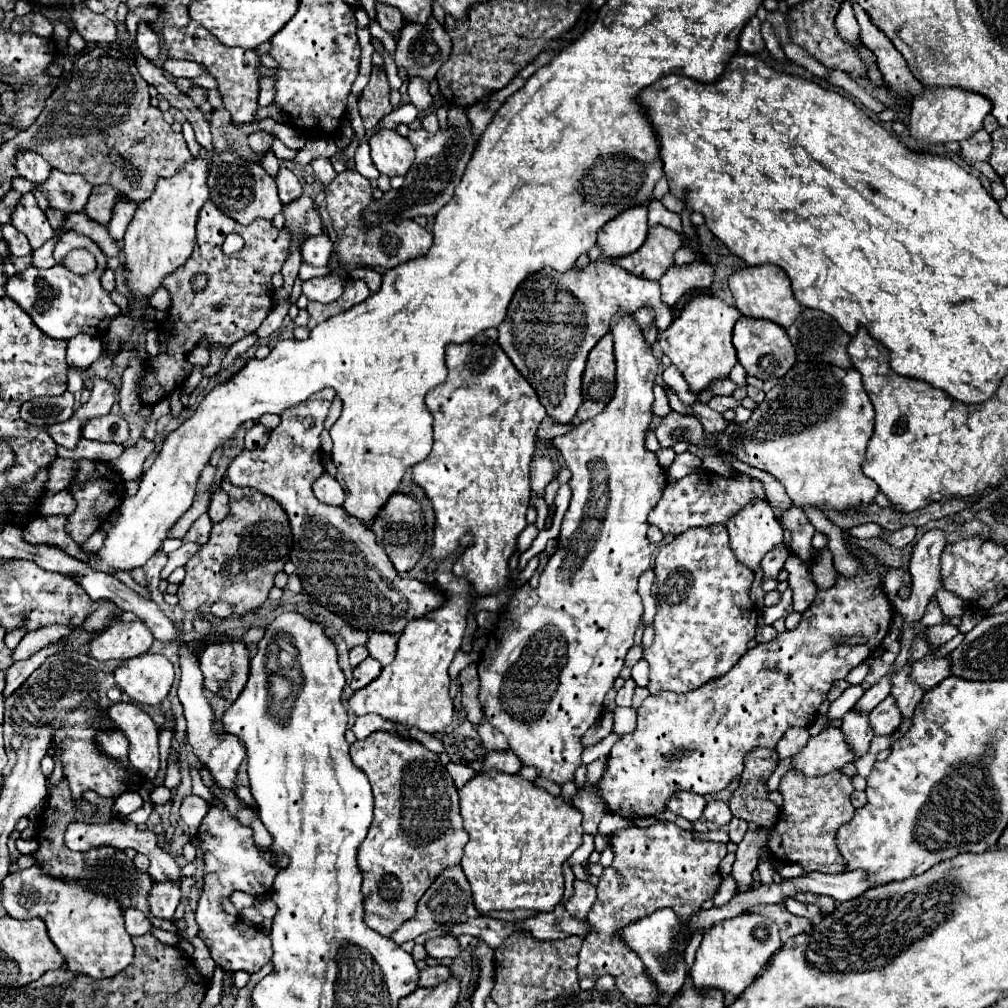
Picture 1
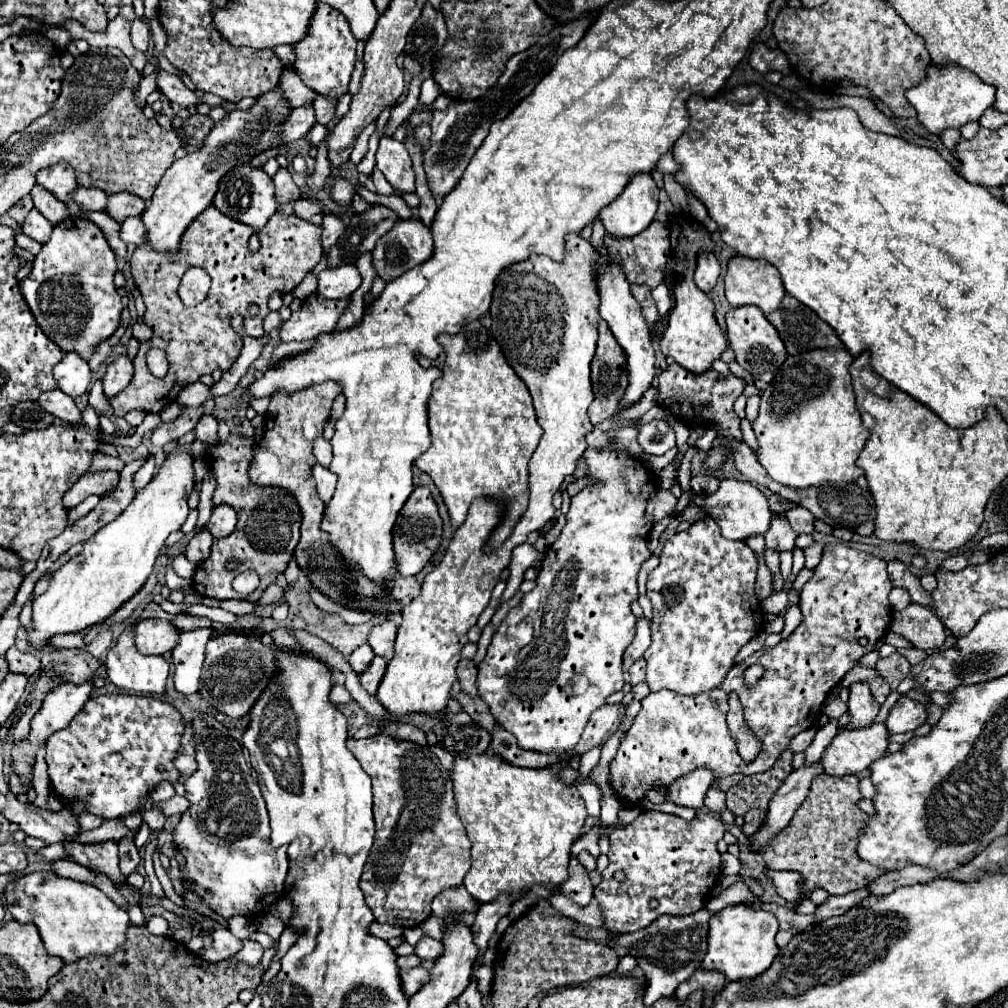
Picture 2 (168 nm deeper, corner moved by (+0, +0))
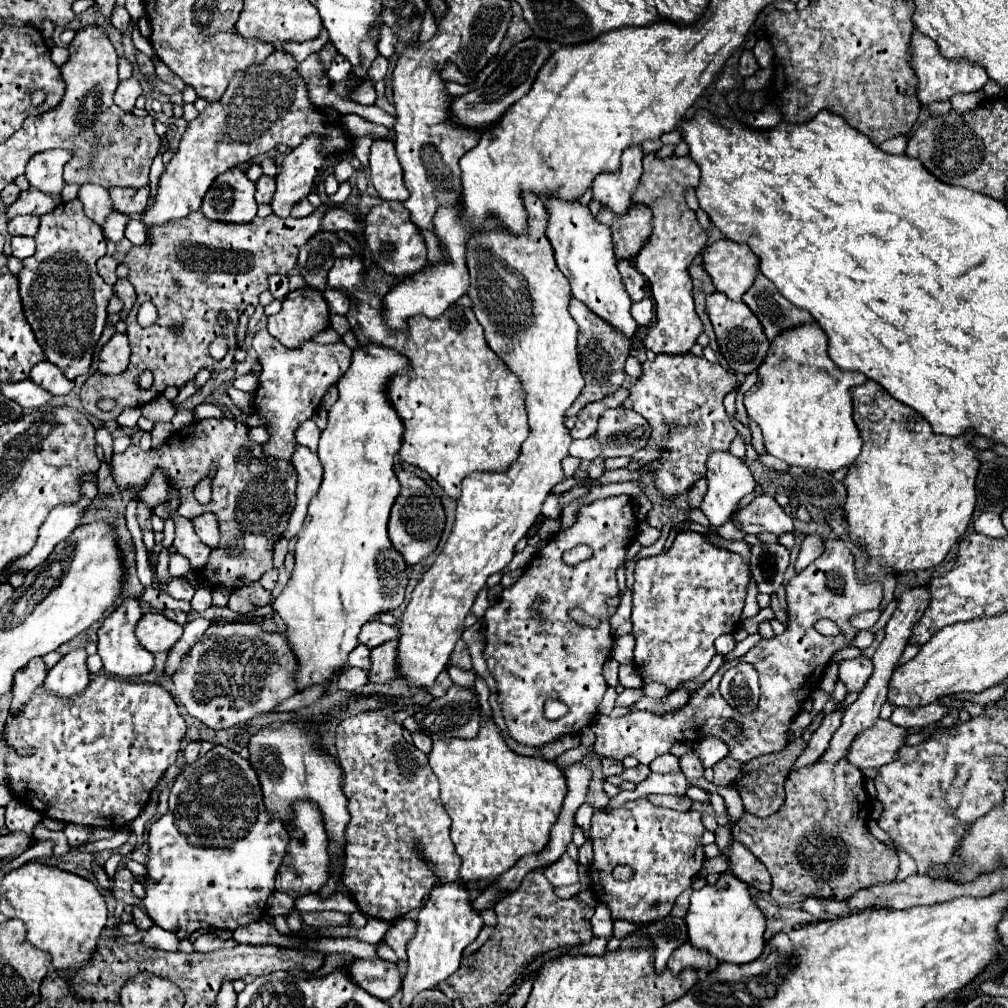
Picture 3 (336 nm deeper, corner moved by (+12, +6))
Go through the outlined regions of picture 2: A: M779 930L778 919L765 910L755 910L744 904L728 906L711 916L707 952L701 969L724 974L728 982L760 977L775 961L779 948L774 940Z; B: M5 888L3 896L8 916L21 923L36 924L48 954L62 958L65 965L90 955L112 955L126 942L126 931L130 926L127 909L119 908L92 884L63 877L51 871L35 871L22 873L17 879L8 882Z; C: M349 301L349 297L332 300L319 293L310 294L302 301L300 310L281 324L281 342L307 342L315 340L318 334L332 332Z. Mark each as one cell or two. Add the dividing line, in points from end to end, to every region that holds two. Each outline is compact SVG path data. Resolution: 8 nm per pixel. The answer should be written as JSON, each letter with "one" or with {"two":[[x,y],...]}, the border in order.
{"A":"one","B":"one","C":"one"}

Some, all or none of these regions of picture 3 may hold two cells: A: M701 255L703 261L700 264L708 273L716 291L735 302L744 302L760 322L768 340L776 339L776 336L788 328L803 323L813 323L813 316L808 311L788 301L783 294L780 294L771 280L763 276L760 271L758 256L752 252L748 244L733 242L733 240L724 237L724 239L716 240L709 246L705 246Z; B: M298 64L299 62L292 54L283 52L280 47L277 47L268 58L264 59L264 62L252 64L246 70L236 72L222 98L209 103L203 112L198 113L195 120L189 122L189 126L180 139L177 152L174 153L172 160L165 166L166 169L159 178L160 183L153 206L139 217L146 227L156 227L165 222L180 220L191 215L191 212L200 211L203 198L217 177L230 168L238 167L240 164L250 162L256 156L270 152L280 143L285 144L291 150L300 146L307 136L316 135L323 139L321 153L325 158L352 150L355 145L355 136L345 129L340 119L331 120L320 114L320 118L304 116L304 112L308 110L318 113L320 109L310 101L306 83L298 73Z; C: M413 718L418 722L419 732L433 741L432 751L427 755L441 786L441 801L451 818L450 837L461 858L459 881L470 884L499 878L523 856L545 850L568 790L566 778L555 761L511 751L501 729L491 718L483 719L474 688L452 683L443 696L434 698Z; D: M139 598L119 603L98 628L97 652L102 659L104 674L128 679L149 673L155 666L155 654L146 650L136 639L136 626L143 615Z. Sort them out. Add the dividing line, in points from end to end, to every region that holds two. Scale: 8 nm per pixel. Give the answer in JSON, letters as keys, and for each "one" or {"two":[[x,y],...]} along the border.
{"A":{"two":[[759,269],[751,285],[742,294],[741,300]]},"B":"one","C":{"two":[[483,719],[480,722],[477,733],[473,737],[455,737],[435,739],[433,741]]},"D":"one"}

